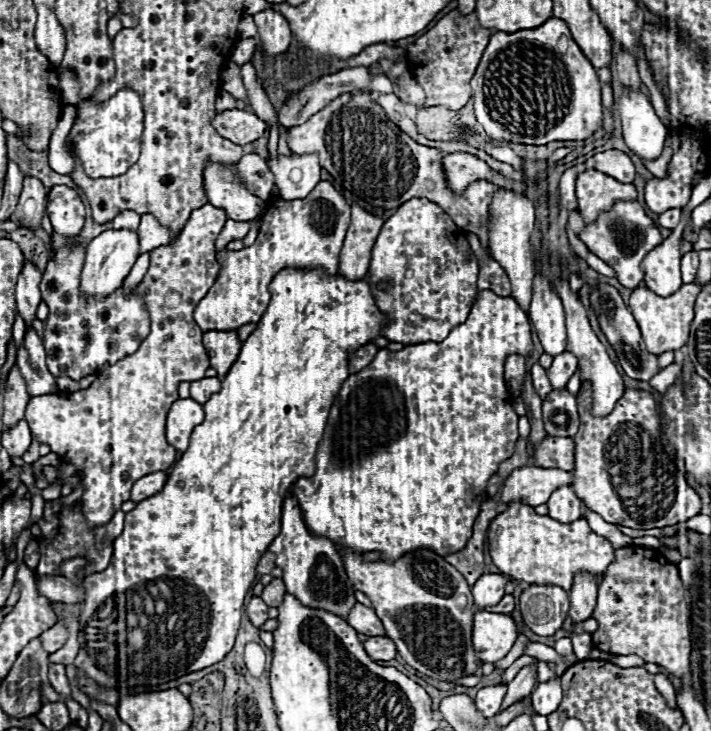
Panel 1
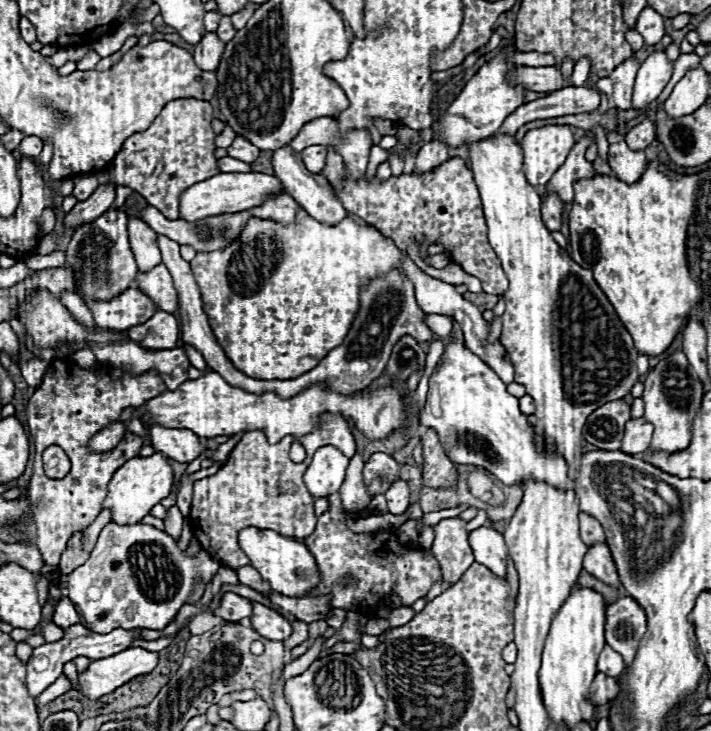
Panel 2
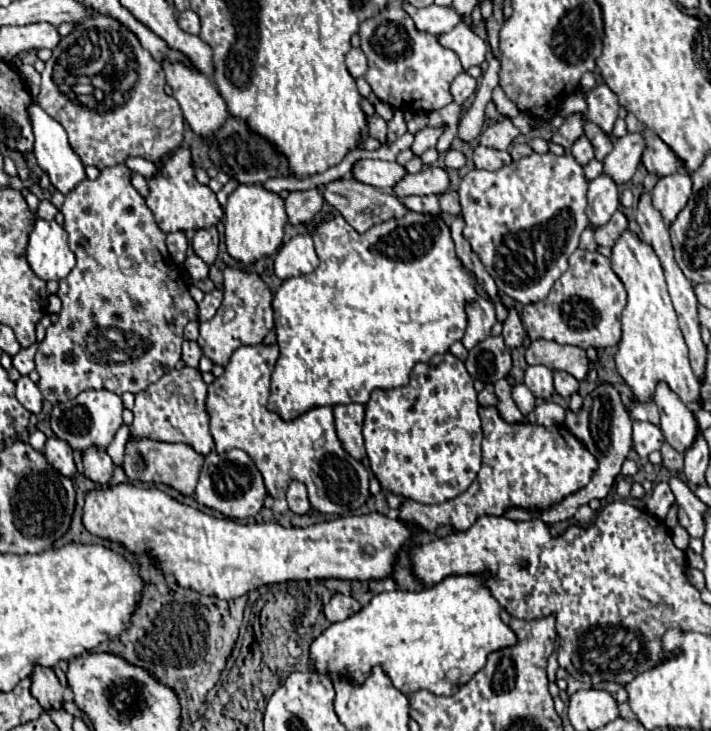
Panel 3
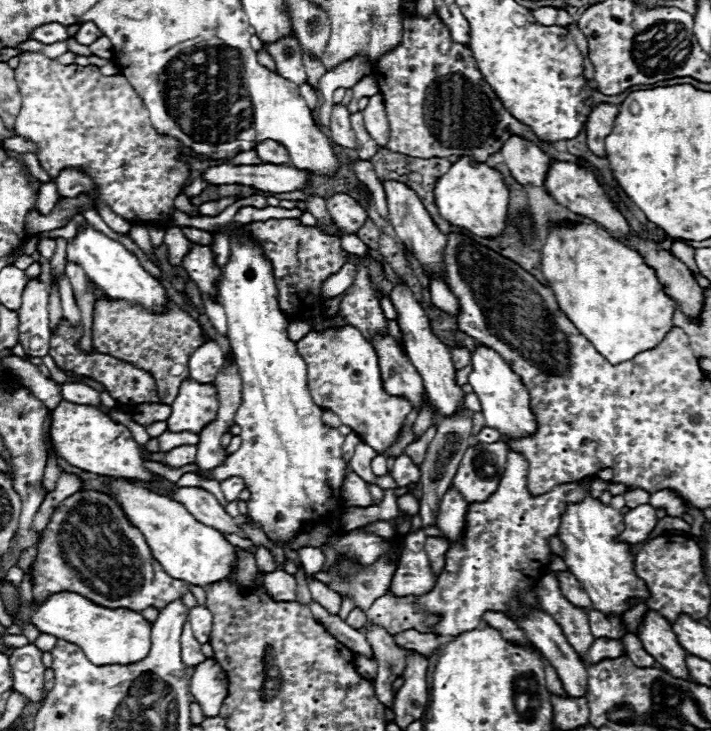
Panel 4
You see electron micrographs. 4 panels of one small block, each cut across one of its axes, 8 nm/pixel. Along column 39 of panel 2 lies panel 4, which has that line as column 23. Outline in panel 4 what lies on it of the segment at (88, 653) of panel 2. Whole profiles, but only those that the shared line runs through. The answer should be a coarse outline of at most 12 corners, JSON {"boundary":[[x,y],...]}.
{"boundary":[[34,646],[10,654],[14,690],[42,704],[44,664]]}

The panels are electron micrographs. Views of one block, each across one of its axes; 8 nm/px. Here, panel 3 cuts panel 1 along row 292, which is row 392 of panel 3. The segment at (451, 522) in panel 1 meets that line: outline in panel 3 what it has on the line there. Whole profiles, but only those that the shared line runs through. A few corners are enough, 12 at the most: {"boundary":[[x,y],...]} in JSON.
{"boundary":[[484,384],[478,394],[480,406],[496,406],[494,384]]}

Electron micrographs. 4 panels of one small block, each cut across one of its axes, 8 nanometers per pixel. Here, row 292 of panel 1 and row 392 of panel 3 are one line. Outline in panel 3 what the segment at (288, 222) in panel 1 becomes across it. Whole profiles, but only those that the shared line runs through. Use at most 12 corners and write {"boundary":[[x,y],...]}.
{"boundary":[[242,346],[208,386],[216,452],[244,450],[274,500],[348,514],[368,472],[330,406],[266,410],[278,346]]}

